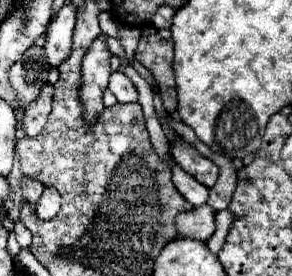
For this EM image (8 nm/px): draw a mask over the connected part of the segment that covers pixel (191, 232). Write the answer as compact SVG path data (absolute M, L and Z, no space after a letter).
M210 205L196 207L192 211L184 211L176 217L178 237L182 239L200 239L208 241L214 233L214 209Z

